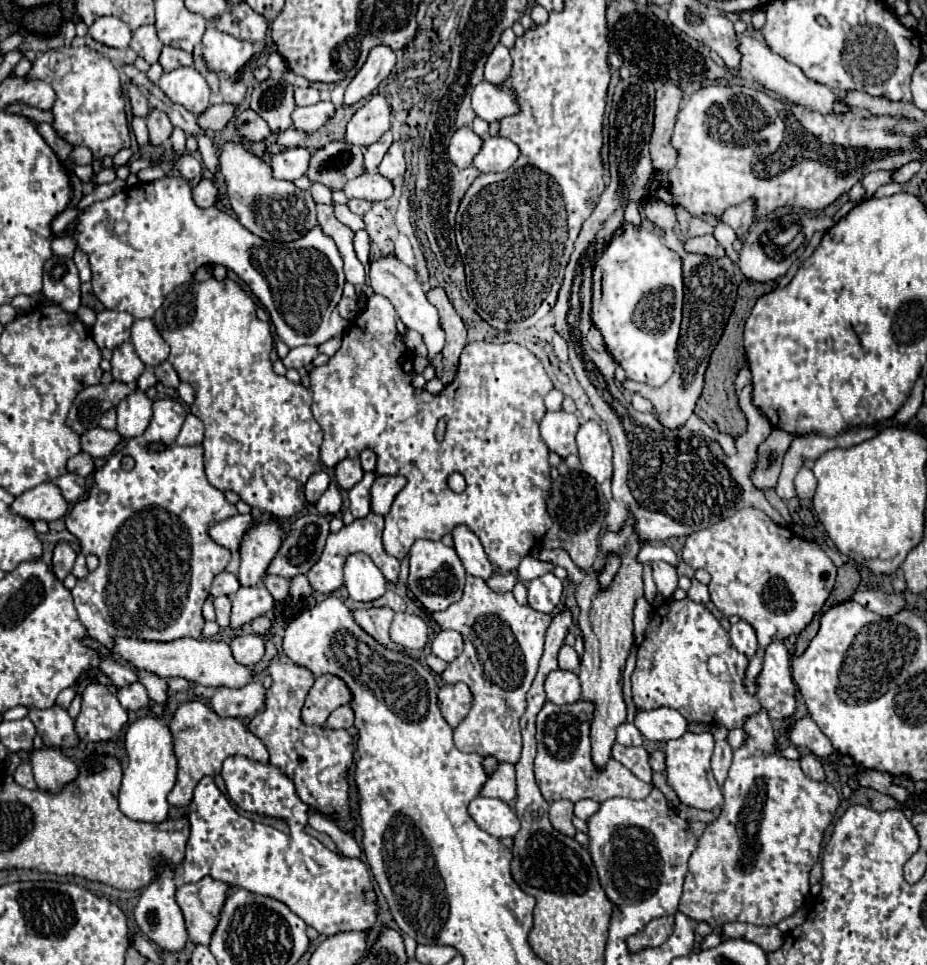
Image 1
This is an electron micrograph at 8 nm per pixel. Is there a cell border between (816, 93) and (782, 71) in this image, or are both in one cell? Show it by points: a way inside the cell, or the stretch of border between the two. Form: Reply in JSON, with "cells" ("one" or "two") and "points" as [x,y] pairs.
{"cells":"one","points":[[801,89]]}

